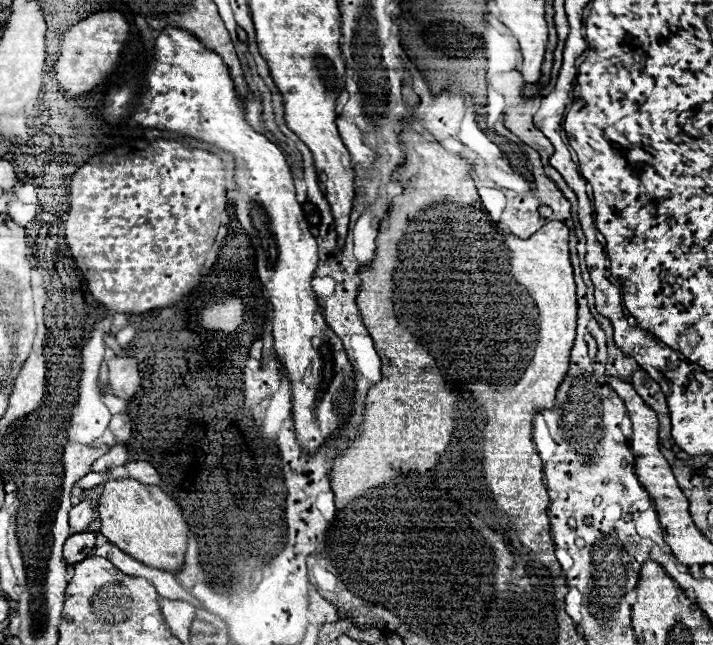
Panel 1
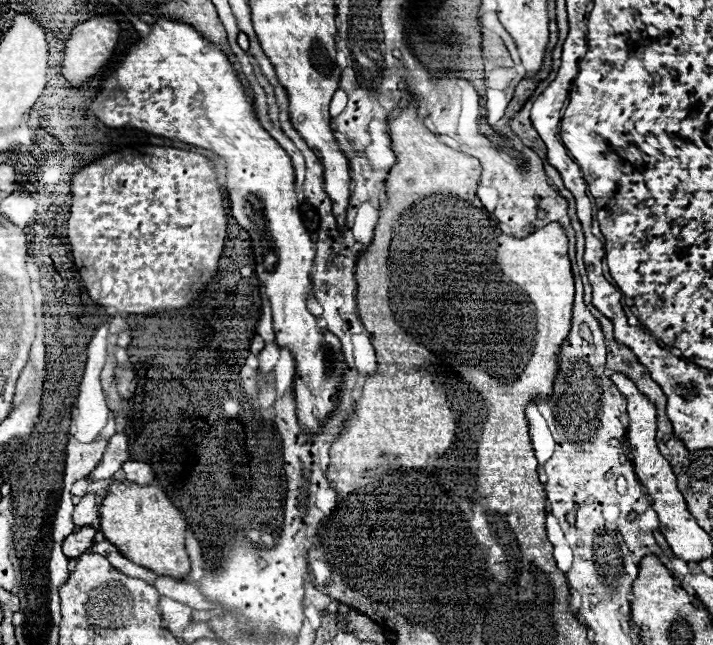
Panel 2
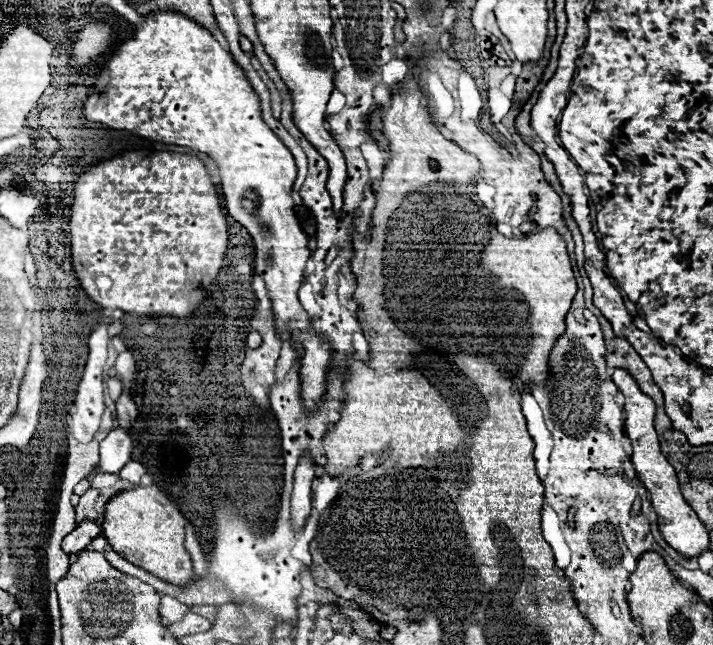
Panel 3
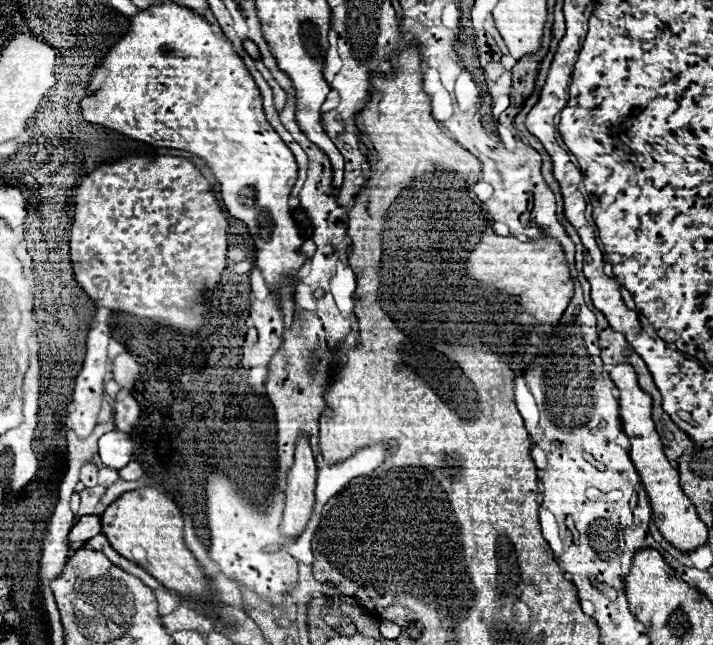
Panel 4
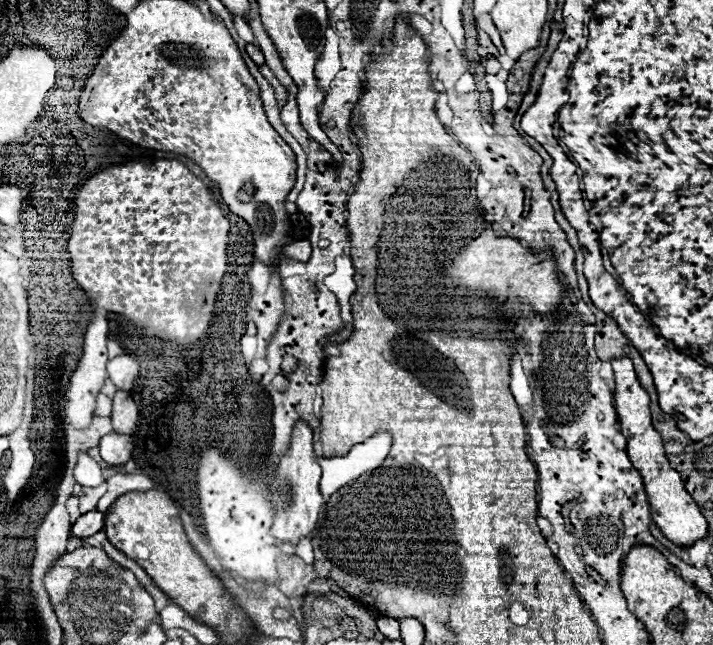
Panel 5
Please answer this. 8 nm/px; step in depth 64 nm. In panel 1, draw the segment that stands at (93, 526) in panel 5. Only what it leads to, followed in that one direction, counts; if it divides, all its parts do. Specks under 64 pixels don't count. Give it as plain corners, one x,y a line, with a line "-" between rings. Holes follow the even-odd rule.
78,532
78,534
72,534
64,542
64,560
68,564
80,562
94,548
94,542
96,542
96,532

